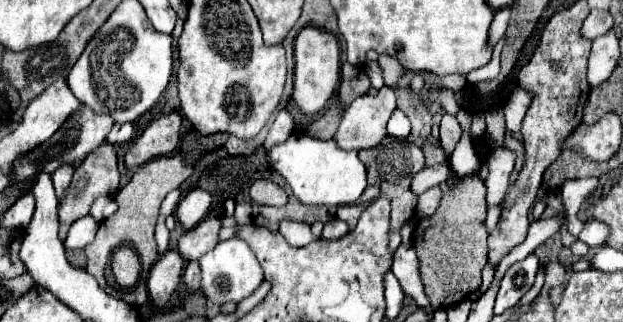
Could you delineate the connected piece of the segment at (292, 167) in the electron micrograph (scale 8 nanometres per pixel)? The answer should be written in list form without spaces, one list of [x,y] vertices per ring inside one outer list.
[[[292,134],[288,140],[268,150],[268,162],[284,180],[288,180],[294,196],[306,206],[354,204],[368,186],[366,168],[360,162],[358,152],[342,150],[334,140],[314,140],[304,134]]]

